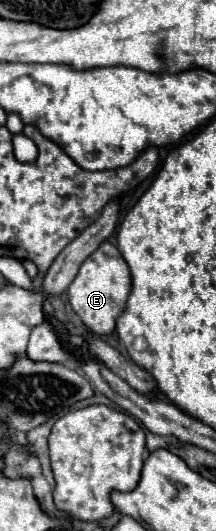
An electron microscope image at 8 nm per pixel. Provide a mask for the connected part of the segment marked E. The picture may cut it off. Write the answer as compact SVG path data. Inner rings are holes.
M103 242L79 268L77 278L69 284L67 294L71 308L81 318L81 322L95 334L111 334L115 330L117 318L123 314L127 298L131 292L131 272L111 242Z

